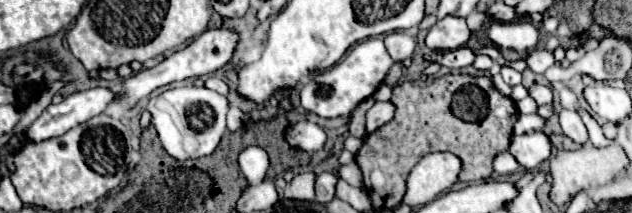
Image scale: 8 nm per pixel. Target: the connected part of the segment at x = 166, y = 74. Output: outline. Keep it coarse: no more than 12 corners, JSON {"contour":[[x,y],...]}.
{"contour":[[205,30],[187,48],[123,84],[125,106],[155,88],[223,68],[239,42]]}

